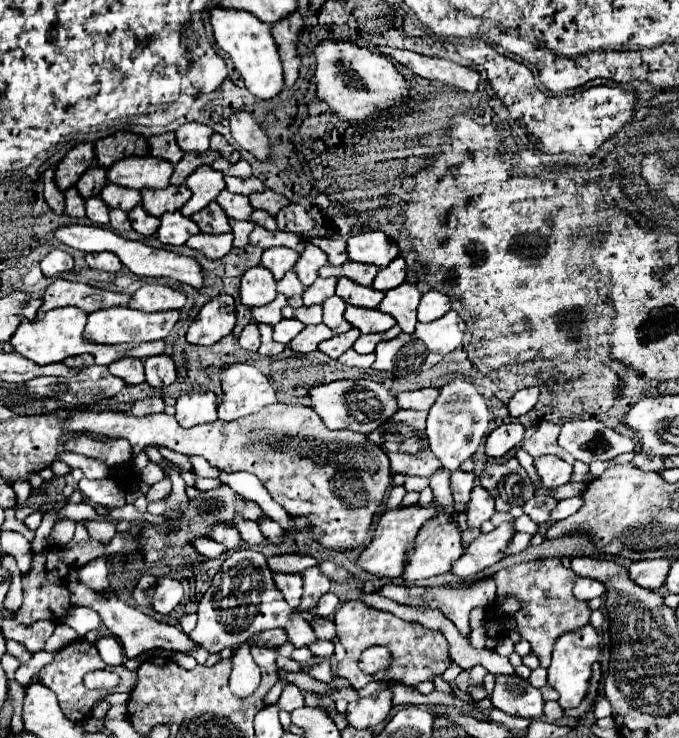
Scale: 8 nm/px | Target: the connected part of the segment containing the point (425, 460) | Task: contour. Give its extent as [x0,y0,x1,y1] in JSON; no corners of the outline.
[368,410,442,478]

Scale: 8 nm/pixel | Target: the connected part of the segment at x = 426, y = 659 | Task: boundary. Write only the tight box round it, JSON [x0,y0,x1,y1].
[334,600,450,690]

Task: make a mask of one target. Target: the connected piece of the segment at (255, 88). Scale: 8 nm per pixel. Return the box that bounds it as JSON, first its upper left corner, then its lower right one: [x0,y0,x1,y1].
[210,8,284,100]

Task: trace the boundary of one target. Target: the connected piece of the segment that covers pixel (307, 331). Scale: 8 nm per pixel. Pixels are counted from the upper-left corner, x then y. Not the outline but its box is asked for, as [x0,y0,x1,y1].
[290,324,334,354]

